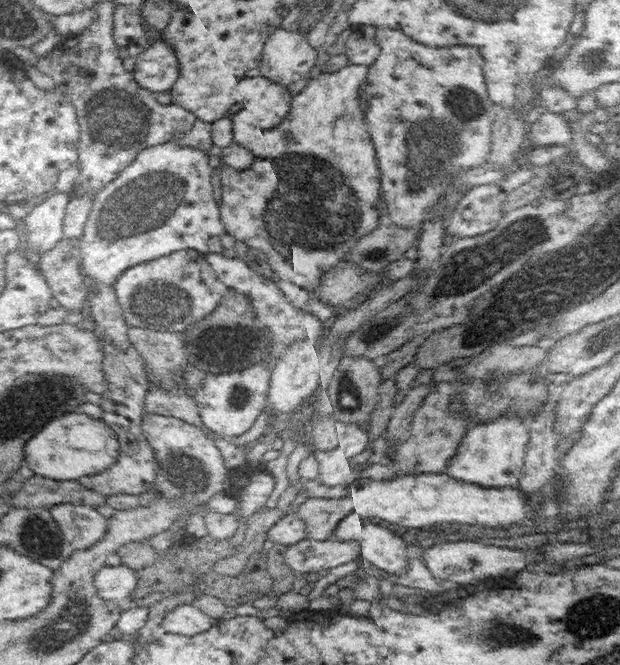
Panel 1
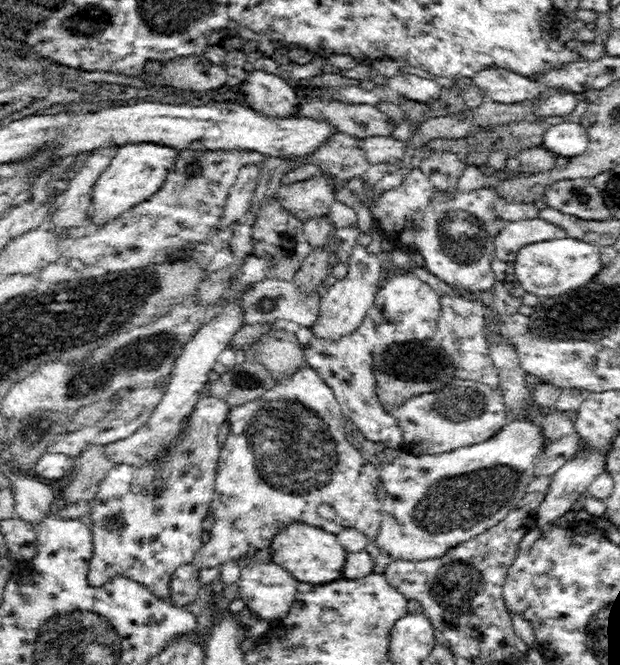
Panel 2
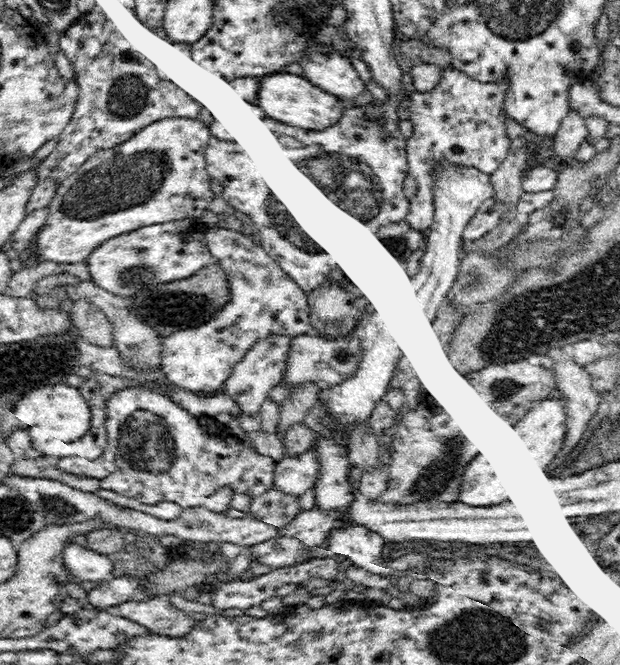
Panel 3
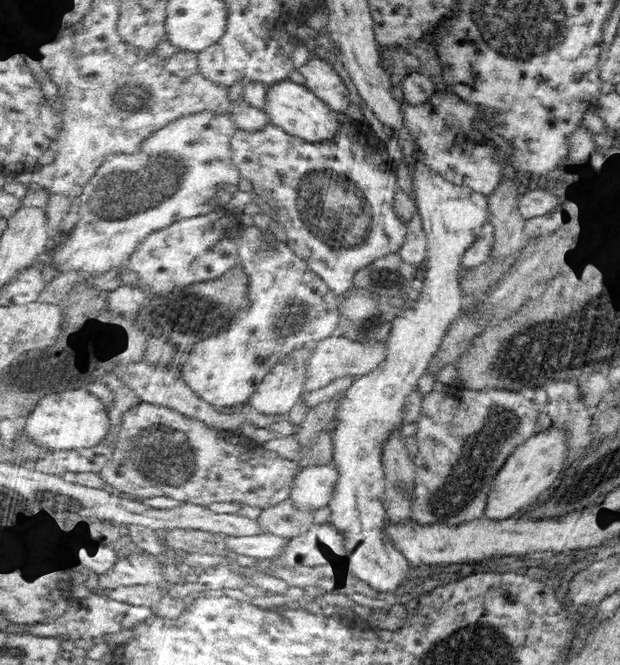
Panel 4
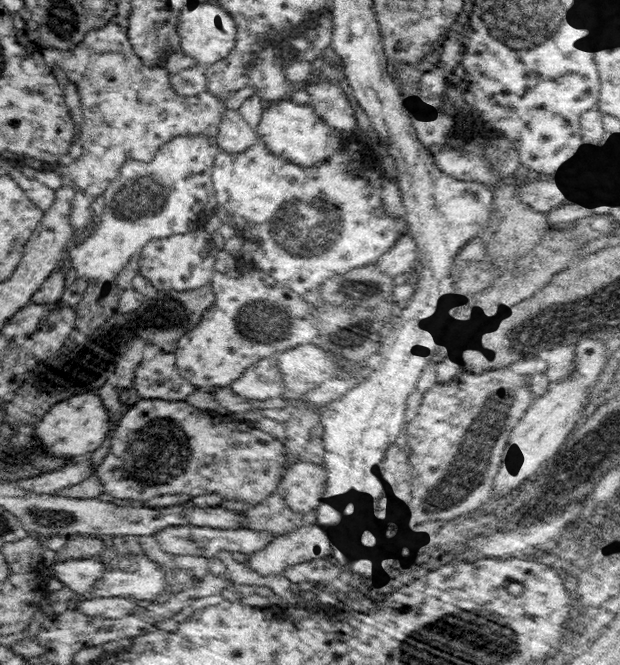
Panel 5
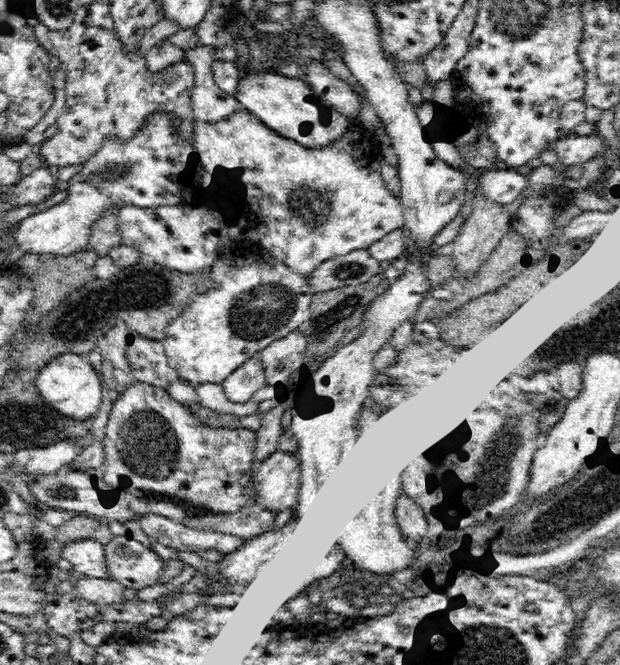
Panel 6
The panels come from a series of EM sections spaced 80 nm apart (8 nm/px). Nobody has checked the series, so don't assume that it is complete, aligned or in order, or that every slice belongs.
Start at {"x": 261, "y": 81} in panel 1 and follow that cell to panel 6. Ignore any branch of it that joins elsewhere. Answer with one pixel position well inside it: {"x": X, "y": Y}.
{"x": 284, "y": 104}

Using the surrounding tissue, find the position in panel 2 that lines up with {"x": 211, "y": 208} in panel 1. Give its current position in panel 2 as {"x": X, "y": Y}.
{"x": 386, "y": 491}

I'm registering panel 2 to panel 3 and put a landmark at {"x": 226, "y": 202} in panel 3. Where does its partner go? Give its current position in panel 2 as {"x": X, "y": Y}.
{"x": 371, "y": 468}

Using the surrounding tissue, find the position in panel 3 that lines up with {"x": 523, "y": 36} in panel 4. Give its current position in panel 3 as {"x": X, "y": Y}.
{"x": 523, "y": 17}

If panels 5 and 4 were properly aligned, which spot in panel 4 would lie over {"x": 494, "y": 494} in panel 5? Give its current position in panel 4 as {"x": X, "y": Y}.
{"x": 494, "y": 511}

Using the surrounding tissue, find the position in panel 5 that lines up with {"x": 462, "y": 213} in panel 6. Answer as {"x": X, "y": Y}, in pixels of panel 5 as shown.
{"x": 485, "y": 225}

